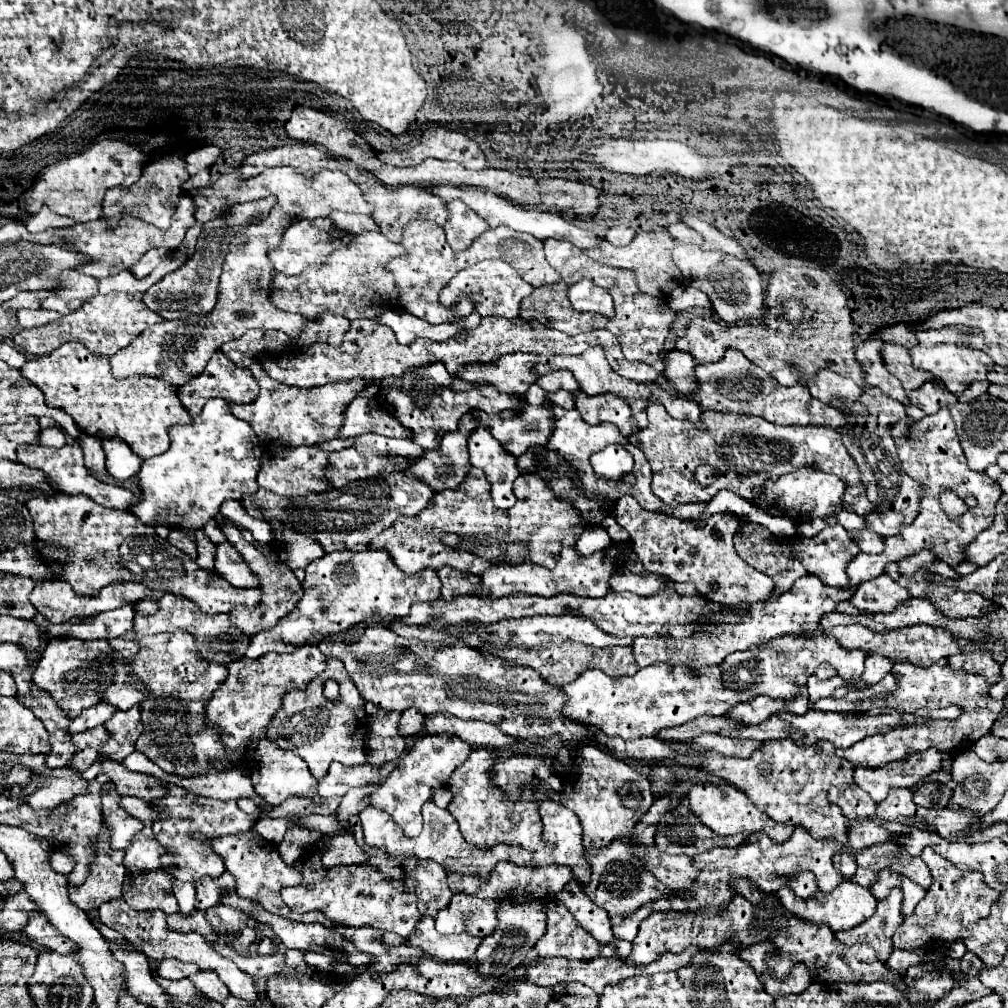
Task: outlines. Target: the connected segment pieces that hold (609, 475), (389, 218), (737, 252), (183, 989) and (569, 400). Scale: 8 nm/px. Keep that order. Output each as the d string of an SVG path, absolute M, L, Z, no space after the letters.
M612 443L598 453L592 453L590 463L598 477L608 481L620 481L622 475L632 469L634 459L620 443Z
M370 177L370 187L372 183L378 185L378 201L372 201L372 205L376 207L372 211L372 219L376 221L376 225L380 227L380 231L394 243L399 243L402 237L402 231L404 231L404 225L408 221L414 221L414 219L426 219L426 221L434 221L436 225L444 227L446 221L448 221L448 207L446 203L438 197L438 195L432 195L428 193L424 187L414 187L414 185L408 185L408 187L398 187L398 189L388 189L384 187L380 181L372 179Z
M682 215L680 217L682 223L686 223L688 227L692 227L694 231L698 231L702 237L704 237L704 245L702 249L710 251L710 249L718 249L718 251L724 251L724 253L730 253L734 257L740 257L740 259L746 259L746 251L738 245L738 241L730 239L730 237L724 237L718 229L710 227L708 223L692 217L692 215Z
M156 975L156 981L164 987L164 991L170 991L170 995L178 995L178 999L186 999L186 1003L190 1003L190 999L194 999L194 995L198 995L198 991L194 991L194 987L188 979L168 981L168 979L162 979Z
M556 391L548 393L548 401L562 407L562 409L572 409L574 407L574 395L570 391Z

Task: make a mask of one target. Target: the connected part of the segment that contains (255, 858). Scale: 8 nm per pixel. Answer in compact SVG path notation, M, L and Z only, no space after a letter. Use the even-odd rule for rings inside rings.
M246 833L246 835L226 835L226 837L218 837L218 839L212 839L210 841L212 849L224 859L224 865L226 865L226 871L230 871L236 879L238 879L238 895L244 897L244 899L254 899L258 901L266 911L274 913L274 905L280 905L280 913L284 913L288 919L294 919L294 921L306 921L304 917L306 915L298 915L294 911L290 911L282 897L280 897L280 889L282 887L299 885L302 880L302 874L299 870L286 865L272 843L264 841L262 837L256 837L252 833ZM252 839L250 847L248 847L248 841Z

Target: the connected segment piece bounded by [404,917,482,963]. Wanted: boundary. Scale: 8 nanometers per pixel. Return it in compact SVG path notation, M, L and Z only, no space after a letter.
M422 917L418 927L414 929L414 935L410 935L410 941L404 941L404 943L420 947L428 957L432 957L436 961L466 963L474 957L480 941L482 941L482 937L472 937L468 933L440 935L434 929L434 919Z

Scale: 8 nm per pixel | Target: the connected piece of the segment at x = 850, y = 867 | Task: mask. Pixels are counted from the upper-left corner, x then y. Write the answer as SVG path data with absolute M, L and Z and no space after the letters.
M838 853L834 855L834 867L842 875L842 879L852 879L856 873L856 863L852 853Z

